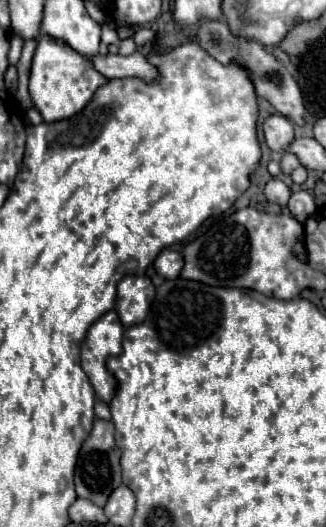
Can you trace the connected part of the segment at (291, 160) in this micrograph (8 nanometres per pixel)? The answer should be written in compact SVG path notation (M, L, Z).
M285 152L283 154L283 158L281 158L281 166L283 166L283 174L291 174L297 166L301 166L301 162L299 162L299 158L295 156L295 154L291 154L291 152Z

